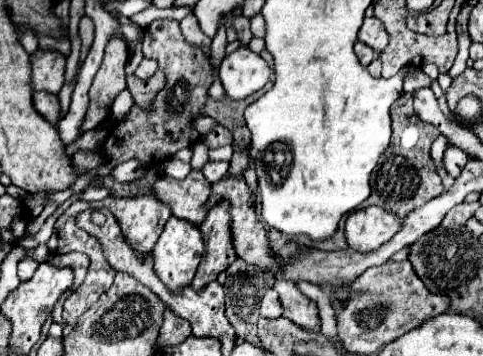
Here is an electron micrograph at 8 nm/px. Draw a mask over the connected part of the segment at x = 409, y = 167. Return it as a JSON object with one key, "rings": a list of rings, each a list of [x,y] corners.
{"rings":[[[402,94],[390,108],[392,114],[392,144],[384,152],[382,164],[372,174],[372,196],[366,204],[376,204],[396,216],[406,216],[414,208],[430,202],[432,198],[442,194],[442,182],[436,172],[434,160],[430,156],[430,146],[438,138],[438,128],[428,122],[422,122],[412,106],[414,98],[410,94]]]}

